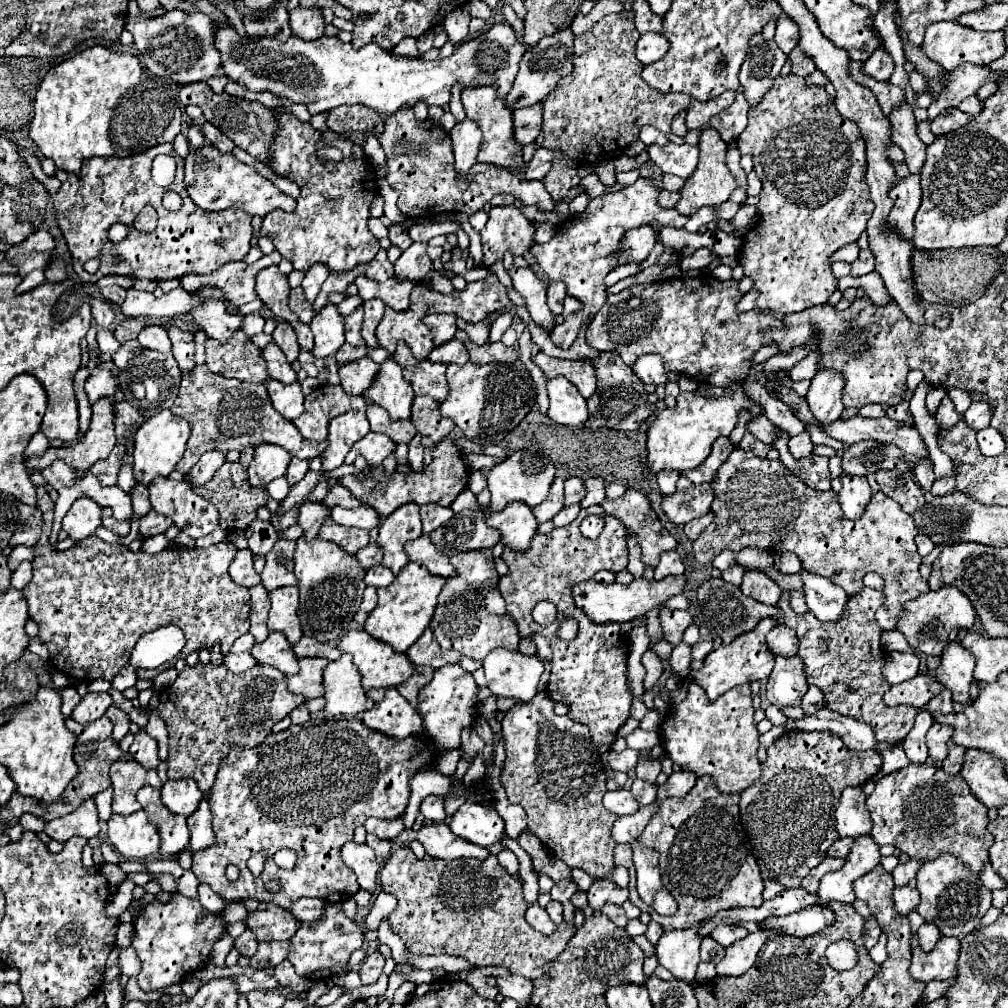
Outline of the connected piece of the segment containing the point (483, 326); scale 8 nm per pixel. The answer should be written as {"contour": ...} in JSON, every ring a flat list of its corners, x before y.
{"contour":[[501,310,495,311,477,323,468,323,461,317,457,317,456,325,459,329,464,330,468,334,473,343,483,345,488,341,490,320,493,322,501,314,503,314]]}

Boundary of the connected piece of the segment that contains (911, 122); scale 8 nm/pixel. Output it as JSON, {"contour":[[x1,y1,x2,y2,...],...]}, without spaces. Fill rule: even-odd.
{"contour":[[904,101,896,109,890,111,888,121,892,125,892,141,904,151,906,165,912,173,920,173,924,163,926,145,916,135,916,119,912,115,910,105]]}

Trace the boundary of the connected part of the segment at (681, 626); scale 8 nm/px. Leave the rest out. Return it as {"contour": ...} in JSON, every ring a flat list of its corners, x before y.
{"contour":[[662,607,660,611,660,623,662,623,662,633,664,633,664,639,676,647,680,641,682,641,682,633,686,631,686,627,692,623,692,617,688,615,688,611,682,611,682,609,666,609]]}

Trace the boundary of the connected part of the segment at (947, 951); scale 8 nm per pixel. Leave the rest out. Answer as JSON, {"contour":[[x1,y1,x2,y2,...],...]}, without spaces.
{"contour":[[940,937,930,953,924,953,920,947,916,947,912,951,910,975,924,983,932,979,956,977,958,951,960,951,960,939,956,937]]}

